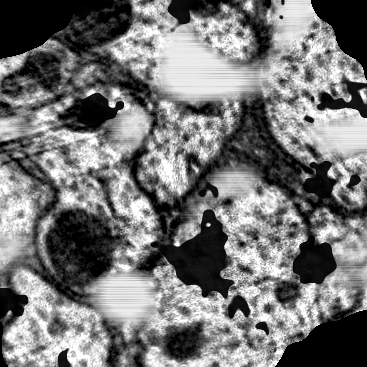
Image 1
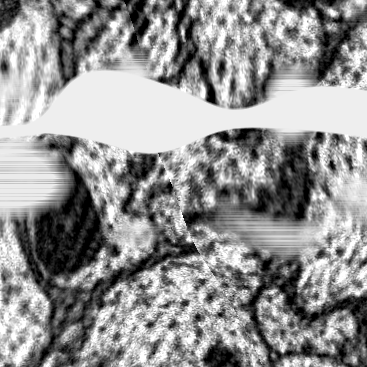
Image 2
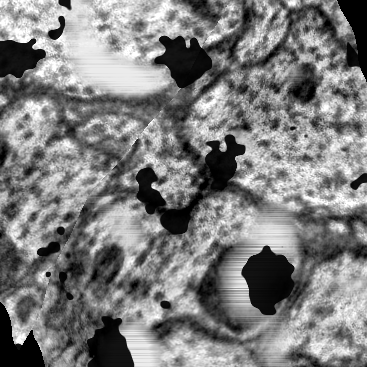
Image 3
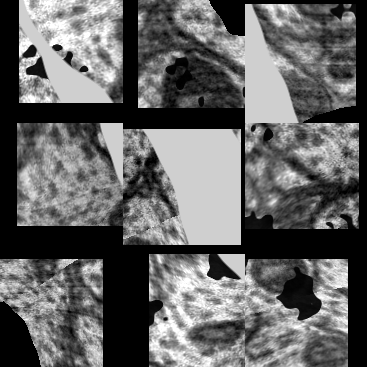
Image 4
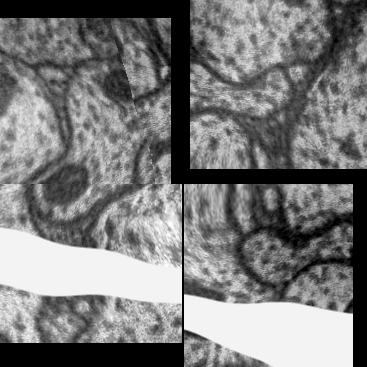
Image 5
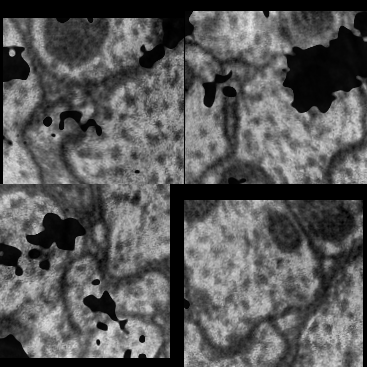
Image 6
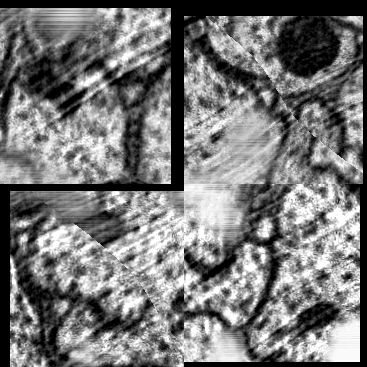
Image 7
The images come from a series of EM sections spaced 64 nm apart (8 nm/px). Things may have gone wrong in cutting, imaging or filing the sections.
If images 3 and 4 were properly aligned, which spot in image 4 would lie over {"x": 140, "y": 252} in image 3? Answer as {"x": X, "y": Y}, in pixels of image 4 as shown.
{"x": 308, "y": 325}

